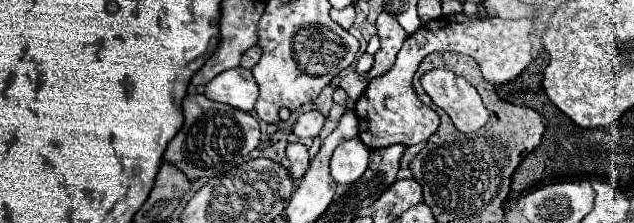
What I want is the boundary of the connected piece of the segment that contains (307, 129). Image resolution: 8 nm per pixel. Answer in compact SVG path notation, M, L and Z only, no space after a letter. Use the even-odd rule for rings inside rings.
M313 108L299 116L299 120L293 126L293 132L301 138L315 138L321 132L323 124L325 124L325 116Z

